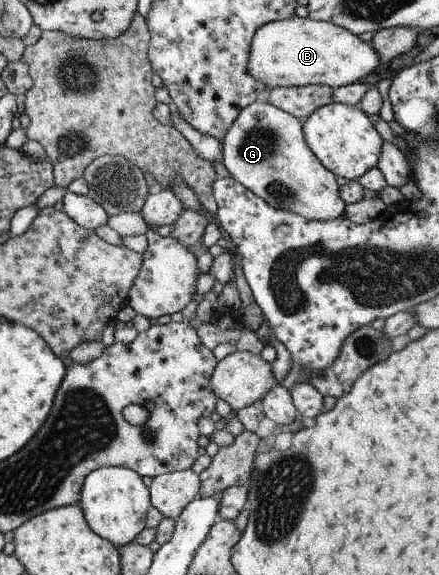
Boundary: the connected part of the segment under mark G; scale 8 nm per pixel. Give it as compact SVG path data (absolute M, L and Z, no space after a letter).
M254 101L246 108L242 108L220 142L221 163L228 170L228 174L246 190L256 194L266 204L270 204L272 208L300 214L306 220L332 220L344 215L343 208L346 204L340 198L339 186L336 184L334 175L318 162L316 156L306 146L302 134L302 122L294 116L268 104L268 101Z

